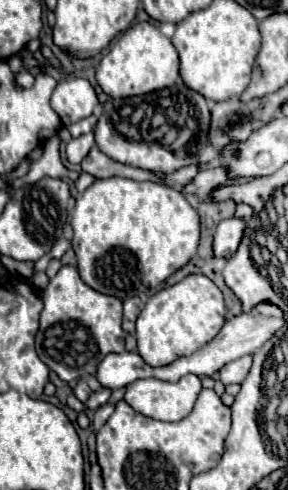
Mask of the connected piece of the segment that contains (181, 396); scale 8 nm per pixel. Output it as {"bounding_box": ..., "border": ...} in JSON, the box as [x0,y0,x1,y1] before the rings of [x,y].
{"bounding_box":[124,375,202,421],"border":[[[186,375],[176,383],[138,379],[128,385],[124,401],[146,417],[160,421],[180,421],[192,411],[200,391],[202,383],[196,375]]]}

